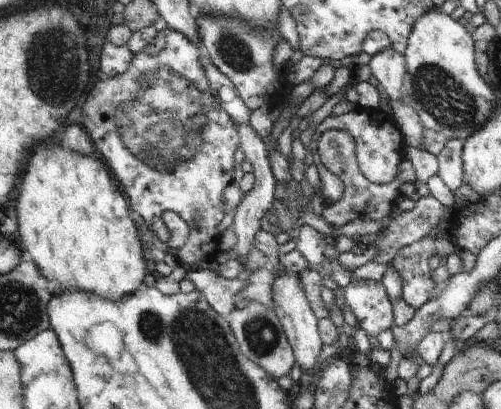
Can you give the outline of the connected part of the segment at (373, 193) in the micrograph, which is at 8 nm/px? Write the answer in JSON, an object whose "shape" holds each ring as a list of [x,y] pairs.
{"shape":[[[326,131],[317,138],[317,155],[320,163],[330,173],[336,175],[343,186],[342,195],[336,203],[323,208],[321,216],[331,226],[338,227],[353,219],[366,221],[380,221],[385,216],[390,216],[395,210],[396,202],[399,200],[399,187],[403,183],[394,179],[388,184],[374,185],[368,182],[358,171],[356,159],[354,159],[354,141],[346,135],[346,131]]]}

